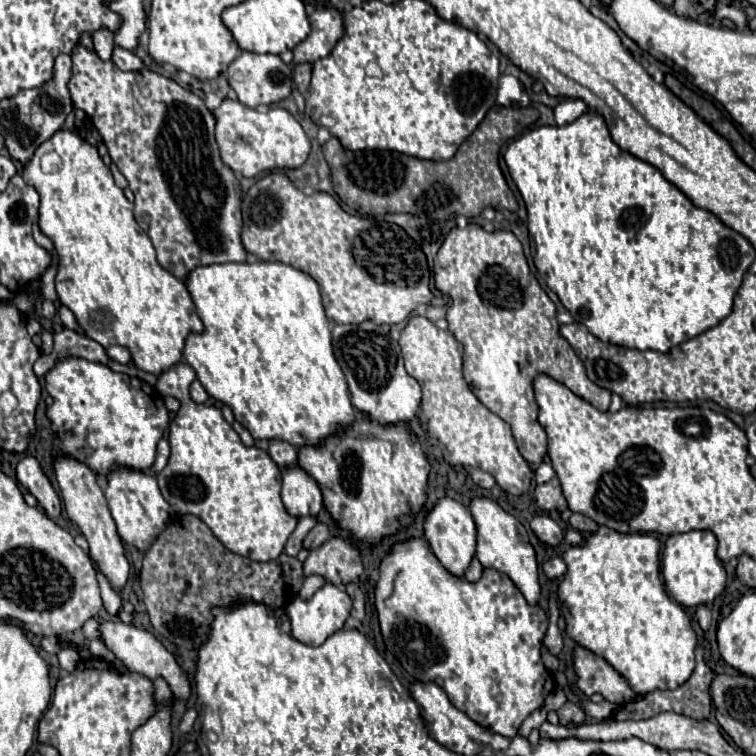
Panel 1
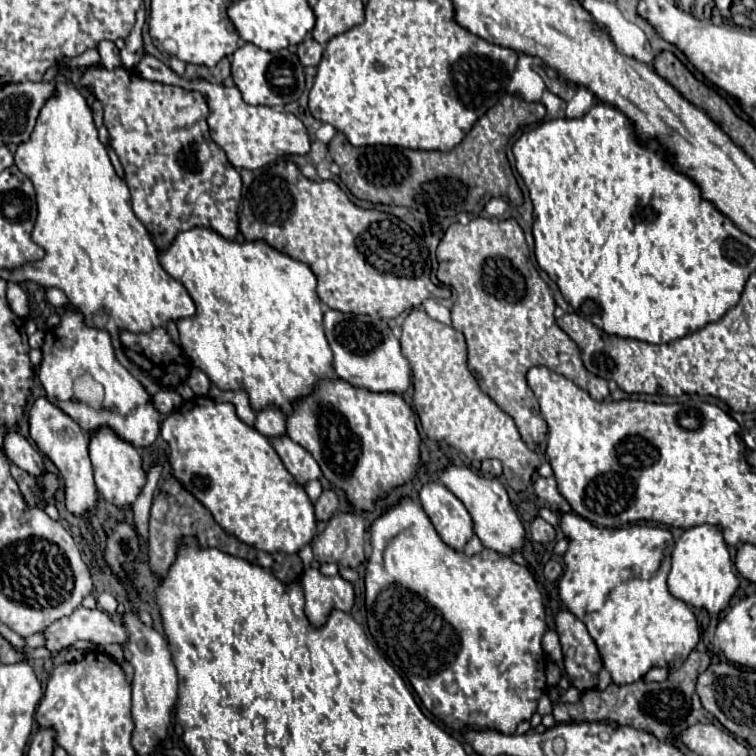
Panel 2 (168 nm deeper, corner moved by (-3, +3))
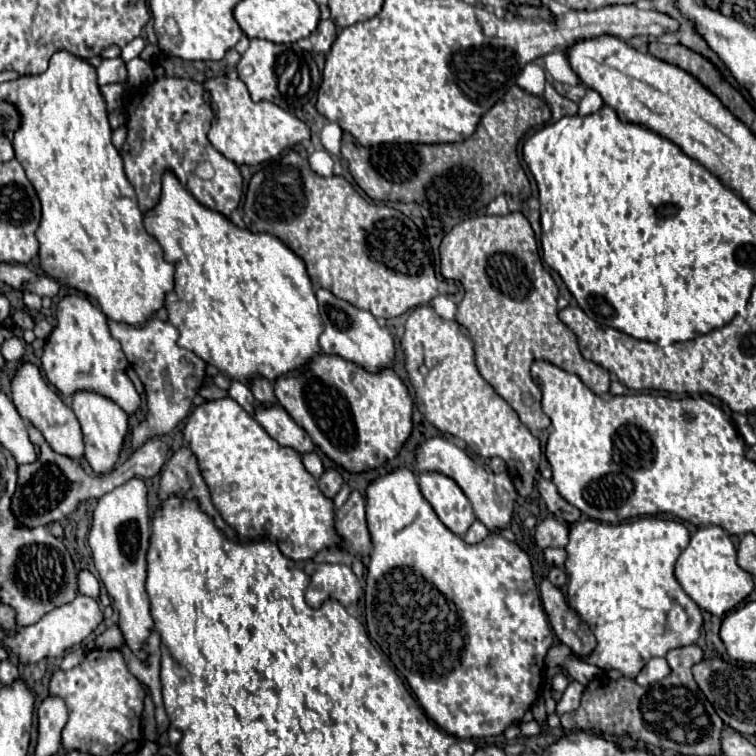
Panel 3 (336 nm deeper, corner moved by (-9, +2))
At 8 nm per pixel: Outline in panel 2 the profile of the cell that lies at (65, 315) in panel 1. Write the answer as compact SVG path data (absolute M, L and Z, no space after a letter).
M47 287L45 289L45 297L47 297L47 301L53 305L53 307L67 307L67 297L65 297L65 293L61 291L61 289L55 289L55 287Z

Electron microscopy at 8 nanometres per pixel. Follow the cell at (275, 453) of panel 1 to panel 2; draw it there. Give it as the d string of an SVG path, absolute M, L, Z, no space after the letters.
M275 407L261 409L255 417L255 429L267 437L279 437L285 433L285 415Z

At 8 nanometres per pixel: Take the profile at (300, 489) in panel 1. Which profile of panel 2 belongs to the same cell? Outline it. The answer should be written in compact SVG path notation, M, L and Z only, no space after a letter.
M271 437L269 441L297 483L305 485L311 479L321 479L317 461L311 457L311 453L307 453L307 449L291 441L291 437Z

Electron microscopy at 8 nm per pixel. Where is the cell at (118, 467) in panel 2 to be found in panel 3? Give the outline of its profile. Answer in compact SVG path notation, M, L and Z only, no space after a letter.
M77 392L73 396L73 410L77 420L81 422L83 440L85 440L85 458L95 474L111 472L123 452L125 438L129 434L129 416L111 400L105 396L99 396L95 392Z

